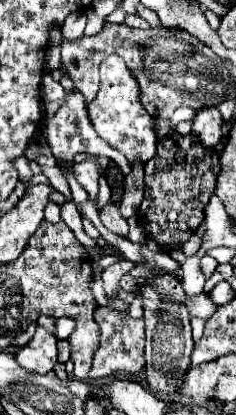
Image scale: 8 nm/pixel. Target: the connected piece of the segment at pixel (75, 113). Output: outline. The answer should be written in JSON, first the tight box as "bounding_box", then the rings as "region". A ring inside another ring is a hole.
{"bounding_box":[46,89,130,175],"region":[[[74,89],[74,93],[66,95],[64,105],[56,111],[56,115],[54,115],[52,119],[48,119],[46,125],[48,125],[48,129],[46,129],[46,141],[48,141],[48,145],[50,145],[50,149],[52,149],[52,153],[54,153],[56,159],[72,161],[72,157],[74,157],[76,153],[84,152],[90,156],[101,155],[114,161],[123,175],[130,173],[130,165],[126,157],[116,149],[110,147],[108,143],[104,143],[104,141],[96,135],[96,131],[94,131],[94,127],[92,127],[92,123],[90,123],[88,111],[86,111],[86,101],[84,101],[82,93],[78,93],[76,89]]]}

